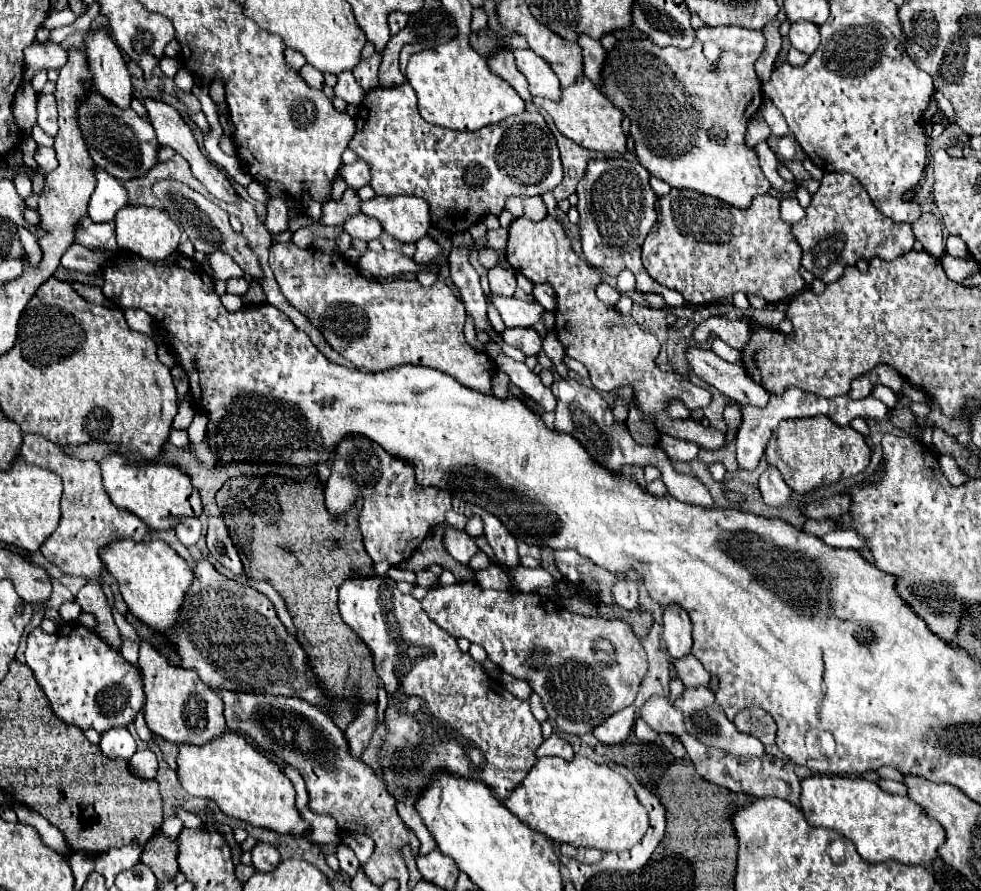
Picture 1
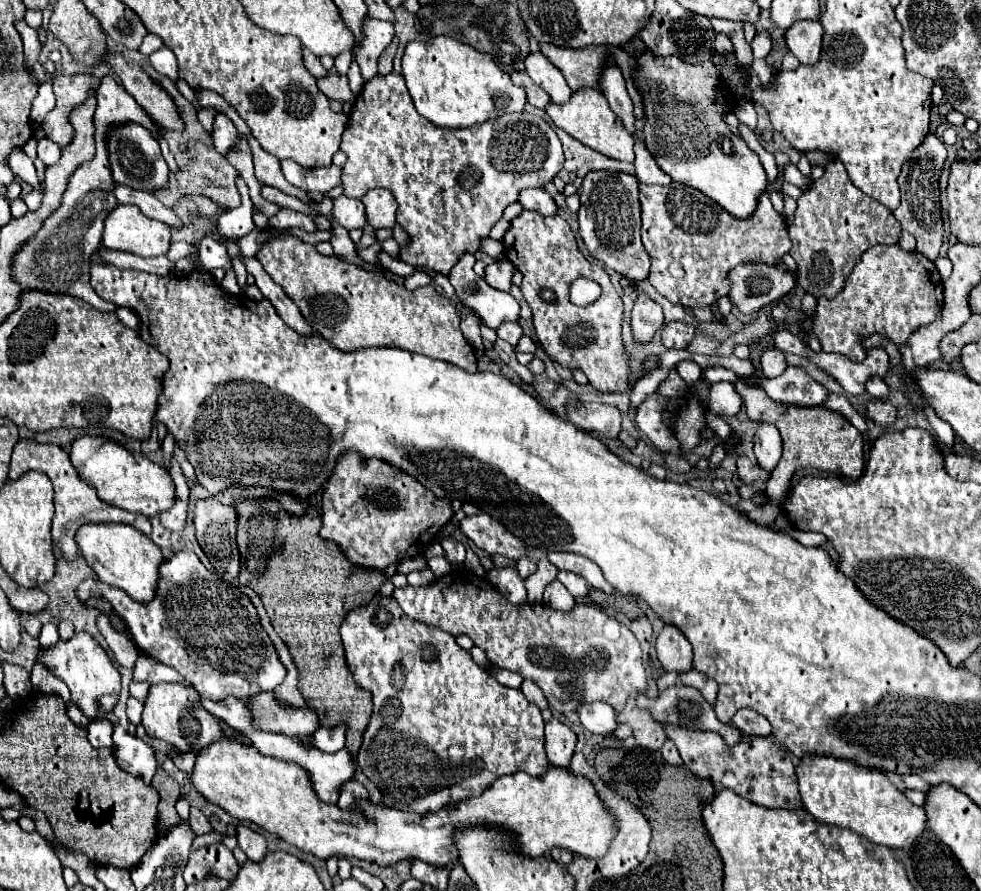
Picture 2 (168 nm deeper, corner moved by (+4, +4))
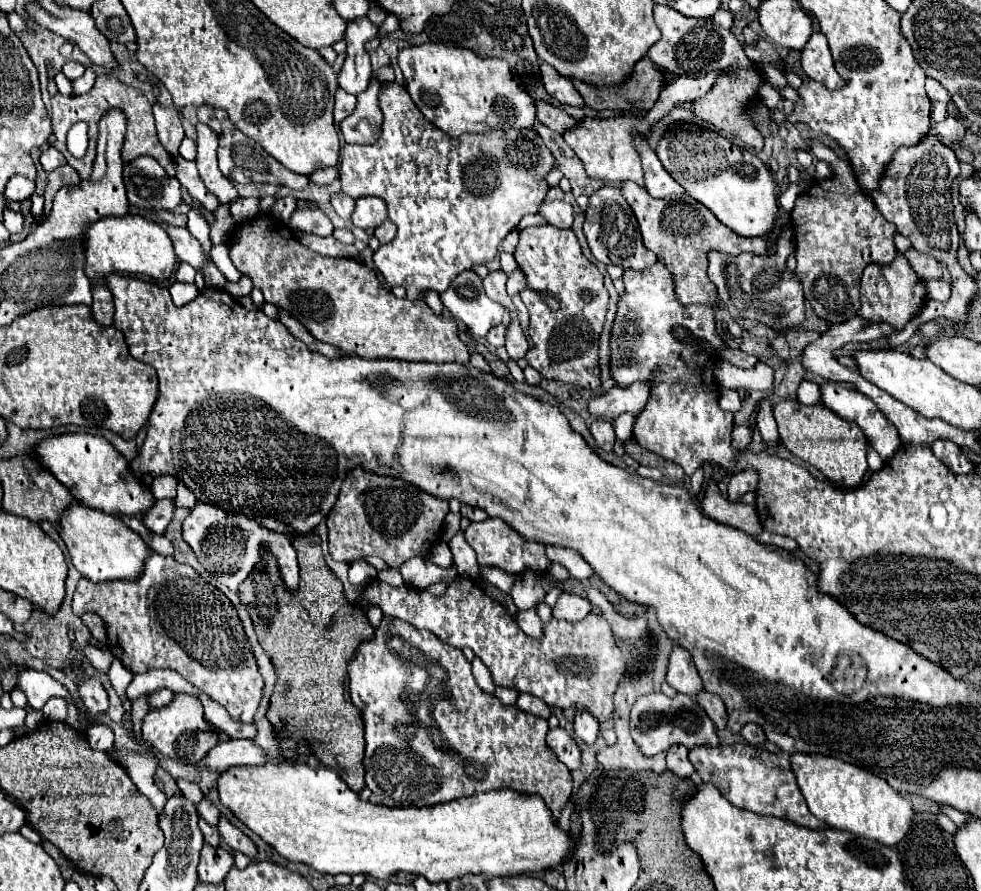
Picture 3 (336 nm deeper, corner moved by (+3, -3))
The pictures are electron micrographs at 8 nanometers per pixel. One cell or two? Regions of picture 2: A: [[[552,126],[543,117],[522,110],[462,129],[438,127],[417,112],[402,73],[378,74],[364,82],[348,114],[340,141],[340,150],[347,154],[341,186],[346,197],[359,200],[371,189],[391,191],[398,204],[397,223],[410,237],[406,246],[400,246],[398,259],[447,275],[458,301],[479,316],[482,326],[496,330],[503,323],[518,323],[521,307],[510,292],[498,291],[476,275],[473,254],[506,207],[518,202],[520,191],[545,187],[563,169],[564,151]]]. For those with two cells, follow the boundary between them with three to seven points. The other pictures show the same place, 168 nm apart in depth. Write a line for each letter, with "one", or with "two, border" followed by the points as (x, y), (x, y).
A: two, border (472, 254), (469, 251), (465, 251), (452, 265), (448, 275)

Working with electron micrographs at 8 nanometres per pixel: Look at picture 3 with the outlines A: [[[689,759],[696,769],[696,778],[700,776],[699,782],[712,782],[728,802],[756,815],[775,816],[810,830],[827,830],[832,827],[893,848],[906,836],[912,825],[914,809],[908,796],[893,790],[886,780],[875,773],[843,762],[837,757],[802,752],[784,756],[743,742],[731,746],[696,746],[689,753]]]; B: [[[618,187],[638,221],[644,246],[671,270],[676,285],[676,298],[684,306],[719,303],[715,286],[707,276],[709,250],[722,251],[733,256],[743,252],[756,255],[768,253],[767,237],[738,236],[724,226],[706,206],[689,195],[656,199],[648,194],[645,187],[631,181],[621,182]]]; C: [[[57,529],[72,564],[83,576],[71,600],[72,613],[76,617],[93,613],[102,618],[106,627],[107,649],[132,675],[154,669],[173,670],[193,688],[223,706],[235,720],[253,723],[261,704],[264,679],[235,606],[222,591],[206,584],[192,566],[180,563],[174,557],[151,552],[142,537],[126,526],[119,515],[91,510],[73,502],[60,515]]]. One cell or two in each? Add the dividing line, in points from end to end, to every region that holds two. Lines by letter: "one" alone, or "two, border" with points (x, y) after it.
A: two, border (789, 756), (790, 769), (807, 807), (820, 820), (825, 821), (831, 826)
B: one
C: two, border (151, 552), (142, 562), (142, 569), (135, 578), (114, 578), (94, 582), (83, 577)

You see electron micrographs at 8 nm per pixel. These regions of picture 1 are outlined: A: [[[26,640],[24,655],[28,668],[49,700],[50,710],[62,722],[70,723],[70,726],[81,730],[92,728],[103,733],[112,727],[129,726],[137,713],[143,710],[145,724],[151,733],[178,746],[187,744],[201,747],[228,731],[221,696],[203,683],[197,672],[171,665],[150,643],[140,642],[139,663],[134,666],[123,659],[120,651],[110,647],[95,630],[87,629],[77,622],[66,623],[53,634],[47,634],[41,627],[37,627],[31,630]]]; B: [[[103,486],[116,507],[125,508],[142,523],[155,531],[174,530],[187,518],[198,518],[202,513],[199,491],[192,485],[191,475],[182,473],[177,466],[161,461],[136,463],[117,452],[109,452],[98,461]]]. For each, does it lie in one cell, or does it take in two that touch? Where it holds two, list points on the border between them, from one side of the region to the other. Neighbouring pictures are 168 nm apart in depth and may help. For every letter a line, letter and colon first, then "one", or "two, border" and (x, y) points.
A: two, border (137, 665), (141, 674), (144, 695), (143, 709)
B: one

